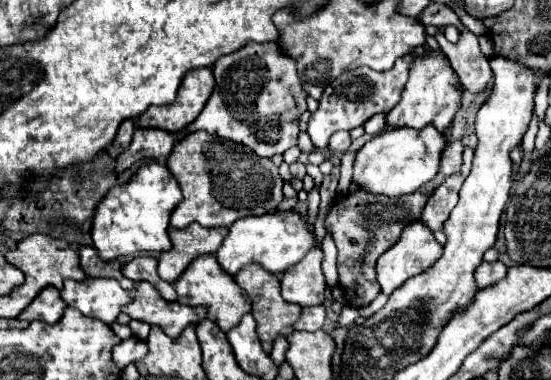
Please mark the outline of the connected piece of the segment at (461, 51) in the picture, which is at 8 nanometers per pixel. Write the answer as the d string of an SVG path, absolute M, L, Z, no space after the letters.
M464 30L460 32L460 40L452 44L444 38L442 32L438 32L436 40L468 92L480 92L488 86L492 70L488 66L488 58L480 58L478 36Z

